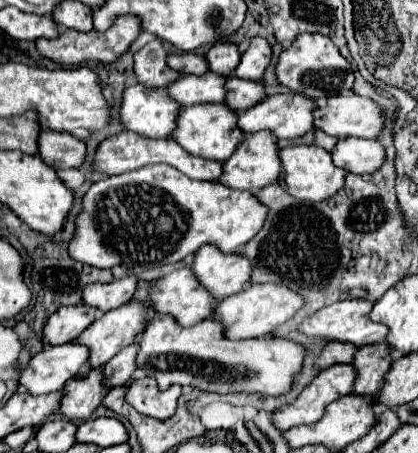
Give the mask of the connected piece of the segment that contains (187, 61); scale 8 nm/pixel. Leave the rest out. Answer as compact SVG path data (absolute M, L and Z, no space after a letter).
M180 53L180 55L168 55L166 59L168 67L180 73L192 73L192 75L204 75L208 71L208 63L202 55L194 53Z

